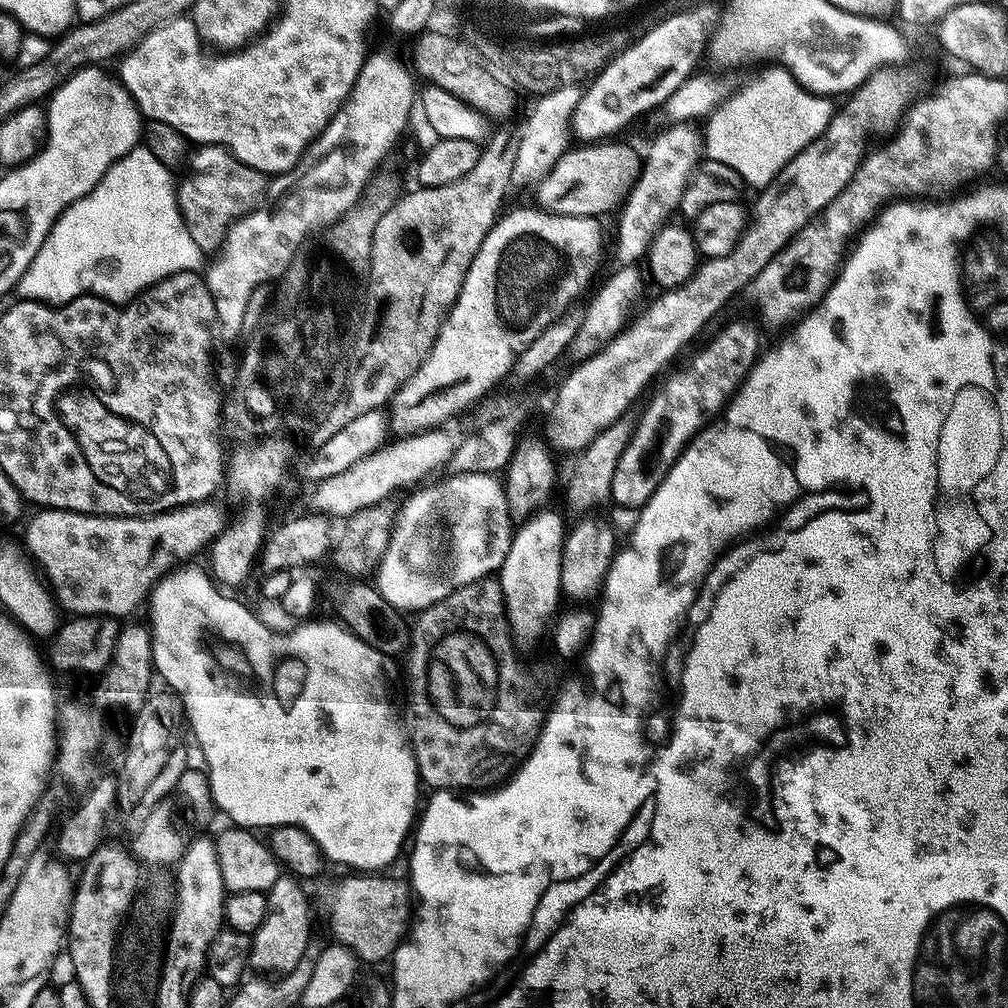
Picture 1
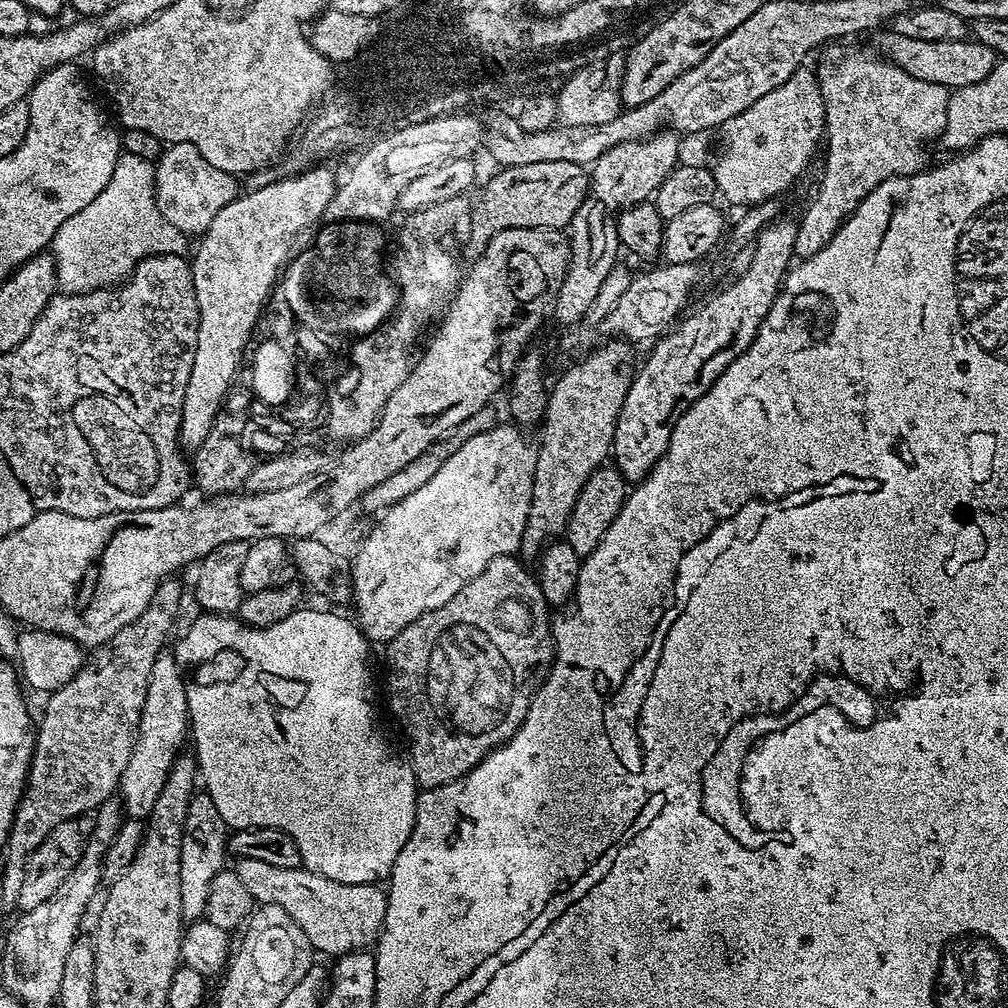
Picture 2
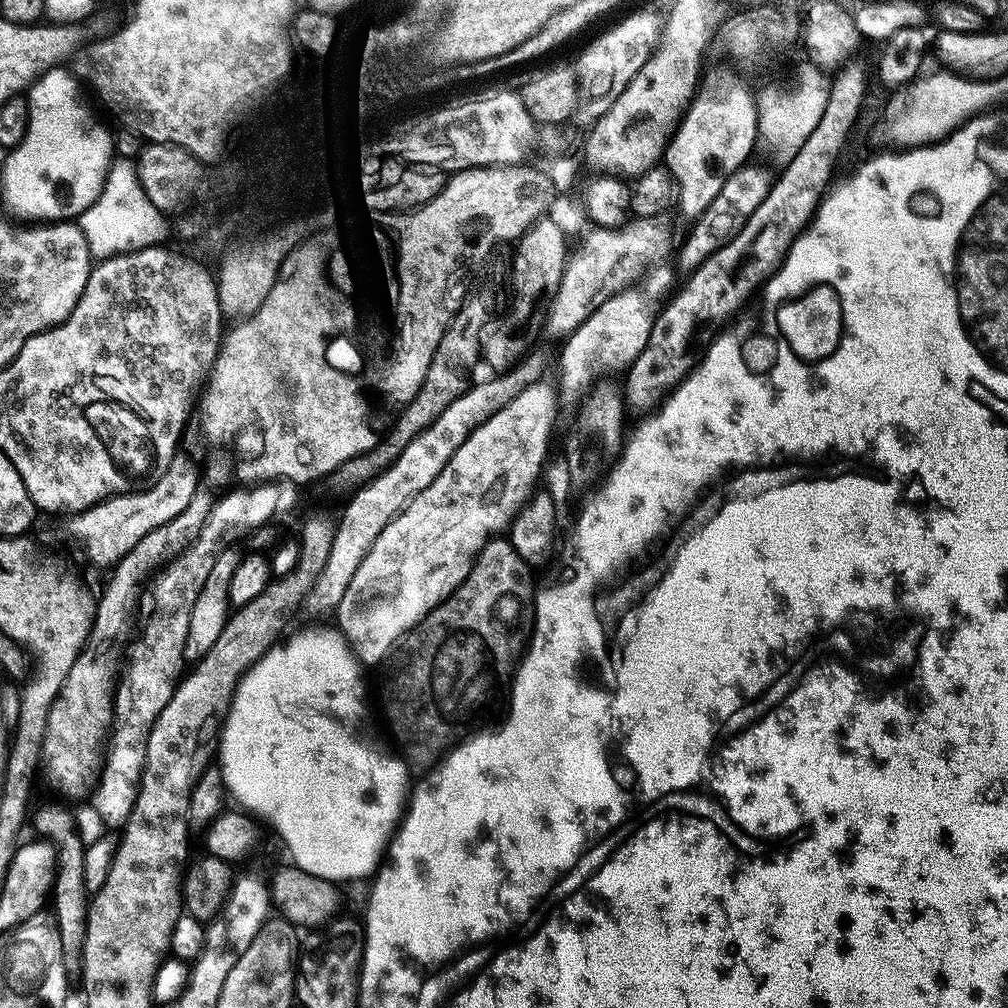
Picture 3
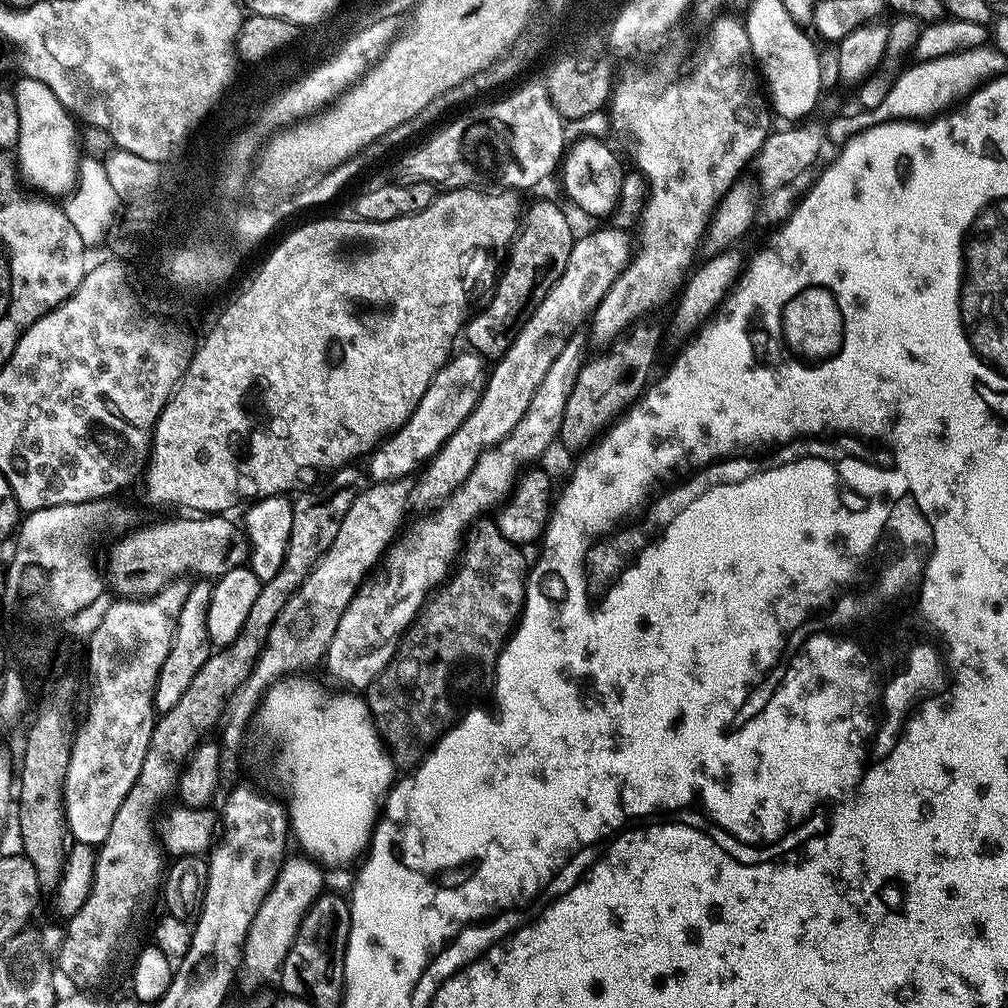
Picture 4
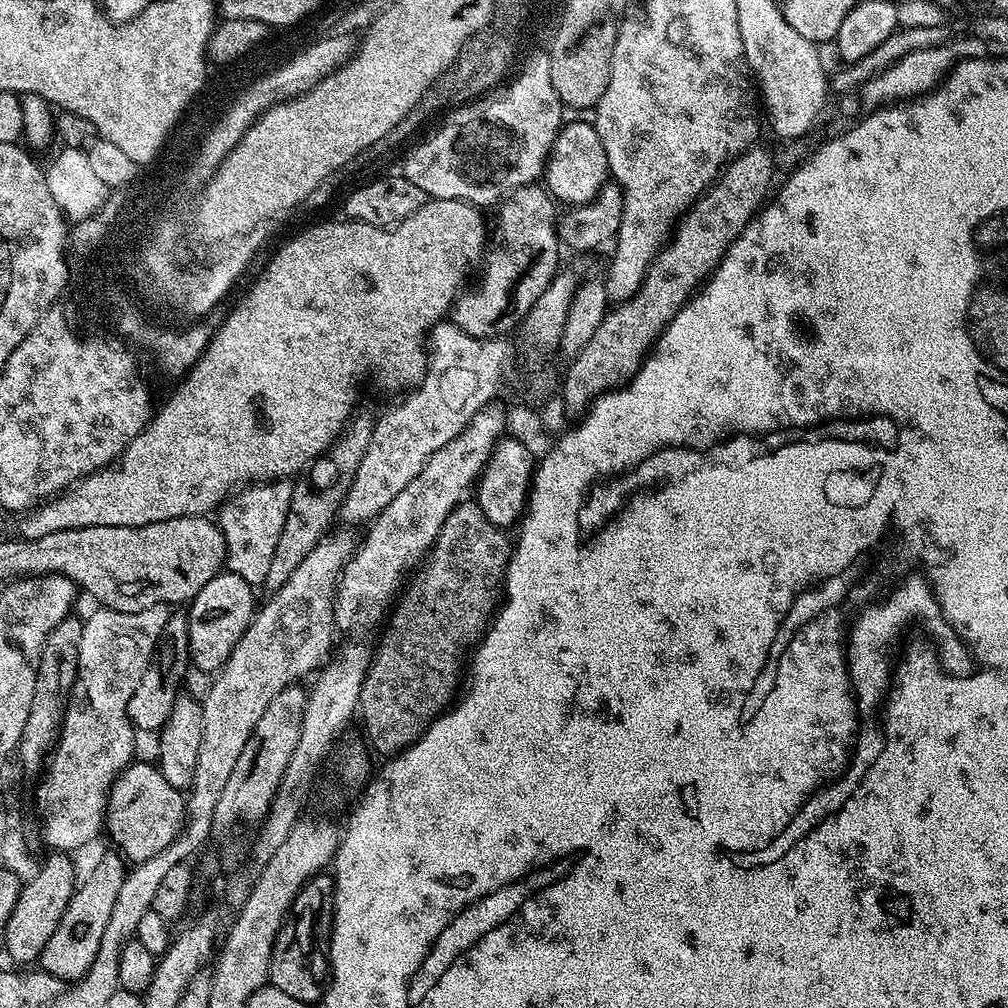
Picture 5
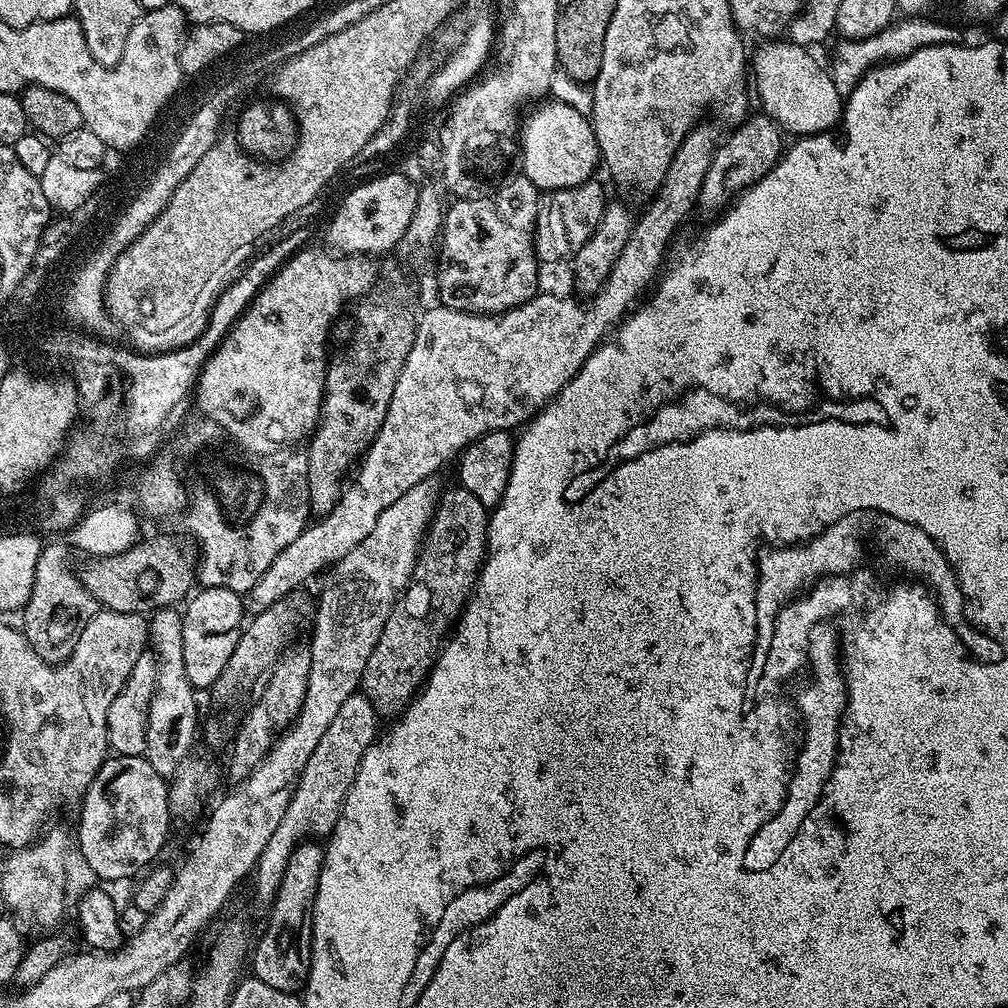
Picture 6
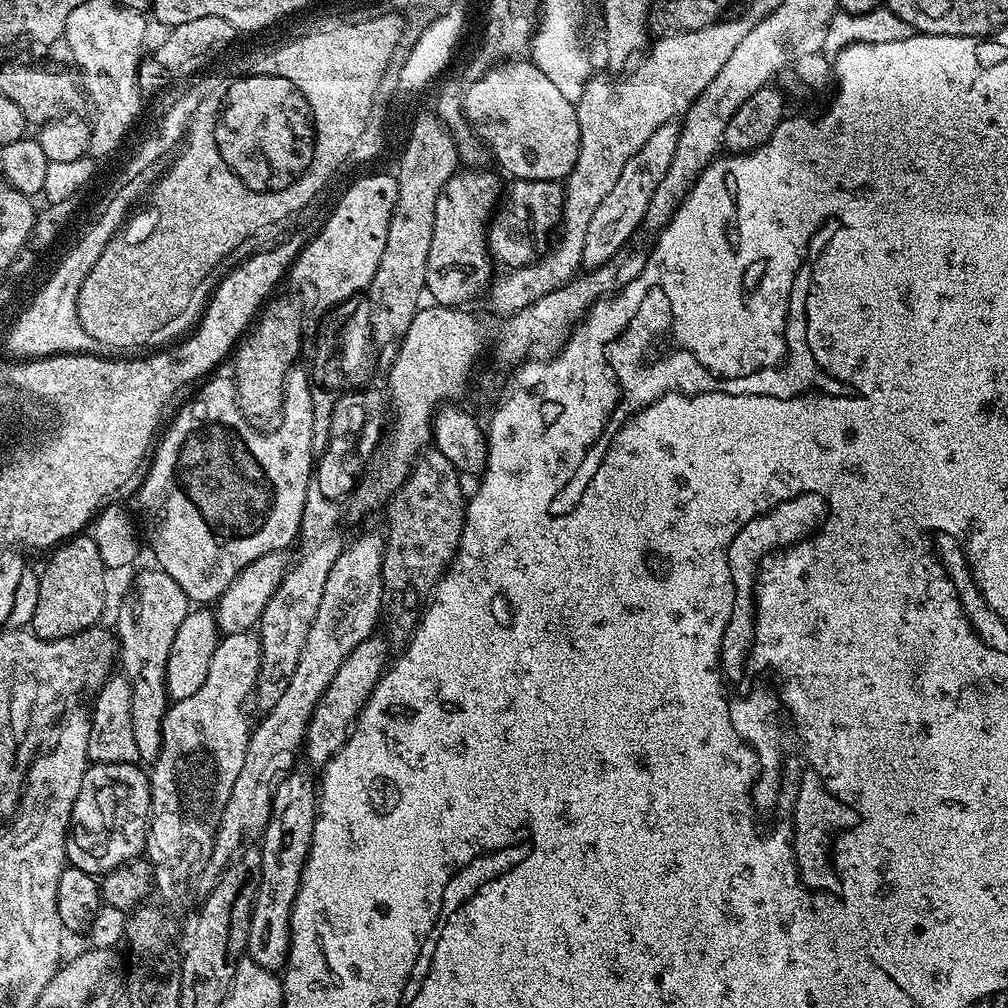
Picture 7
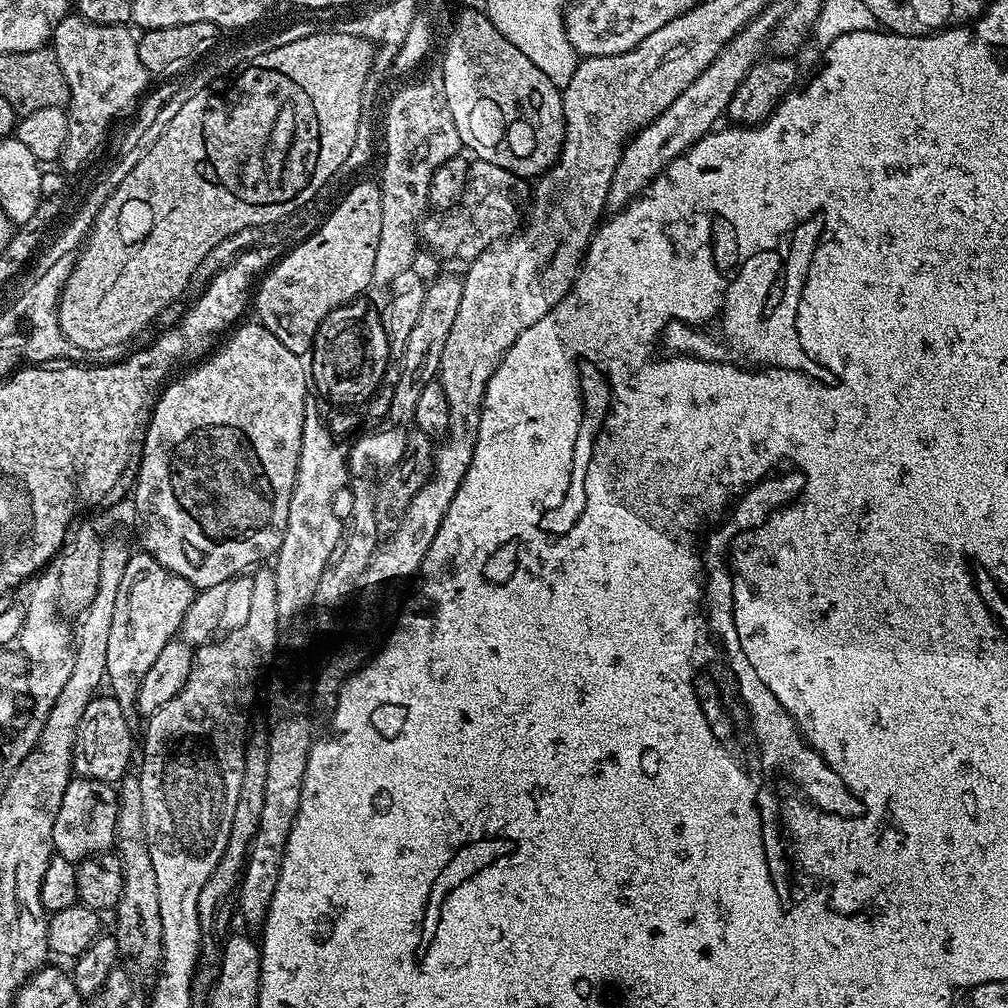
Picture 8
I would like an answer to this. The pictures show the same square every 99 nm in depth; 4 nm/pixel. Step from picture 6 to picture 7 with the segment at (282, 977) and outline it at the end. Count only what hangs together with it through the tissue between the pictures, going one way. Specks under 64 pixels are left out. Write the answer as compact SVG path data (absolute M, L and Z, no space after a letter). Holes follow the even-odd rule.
M307 767L287 773L272 789L272 816L258 840L262 858L262 878L258 882L248 930L247 959L266 970L279 973L288 960L292 937L292 907L298 894L304 863L310 850L316 821L318 788Z

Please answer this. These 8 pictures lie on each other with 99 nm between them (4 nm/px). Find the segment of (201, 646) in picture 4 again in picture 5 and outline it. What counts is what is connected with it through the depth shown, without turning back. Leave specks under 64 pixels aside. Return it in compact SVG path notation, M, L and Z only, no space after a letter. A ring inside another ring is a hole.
M176 610L168 617L168 624L161 636L158 651L154 656L154 666L148 667L142 674L142 682L138 682L138 690L134 690L134 698L128 703L128 721L141 733L159 733L170 718L172 707L180 689L180 679L190 672L190 653L188 651L188 617L183 611Z

